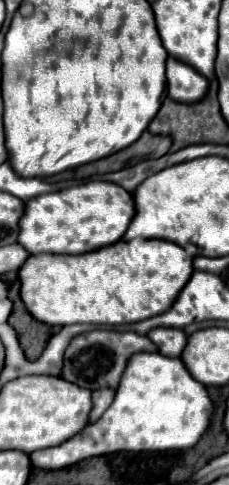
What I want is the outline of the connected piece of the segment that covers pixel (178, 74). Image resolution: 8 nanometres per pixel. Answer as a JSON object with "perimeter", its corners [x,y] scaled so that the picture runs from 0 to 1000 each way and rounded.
{"perimeter":[[[734,120],[725,128],[725,161],[734,161],[734,198],[769,210],[865,210],[908,186],[908,165],[882,161],[838,136],[777,128],[769,120]]]}

